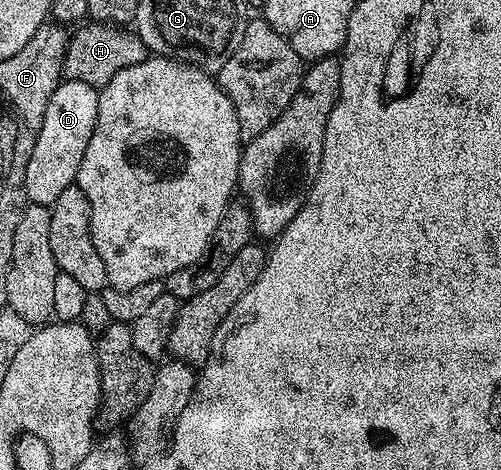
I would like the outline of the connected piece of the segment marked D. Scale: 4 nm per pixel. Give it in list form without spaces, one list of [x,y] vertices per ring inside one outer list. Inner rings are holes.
[[[65,78],[54,89],[50,105],[46,105],[46,117],[42,117],[42,125],[35,128],[32,152],[26,161],[24,192],[28,195],[29,204],[51,205],[58,201],[67,187],[75,184],[76,174],[82,165],[82,153],[86,153],[86,145],[90,145],[90,137],[98,121],[99,100],[99,90],[82,81]]]

